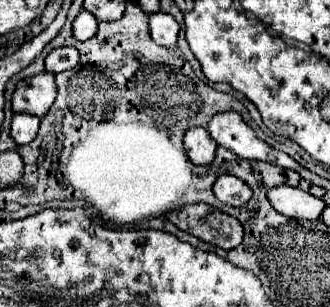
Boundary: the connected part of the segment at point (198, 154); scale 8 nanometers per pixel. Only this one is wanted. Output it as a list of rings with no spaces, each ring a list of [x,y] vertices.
[[[190,128],[184,136],[184,148],[192,164],[204,166],[214,160],[216,142],[212,140],[212,136],[208,136],[206,128]]]

